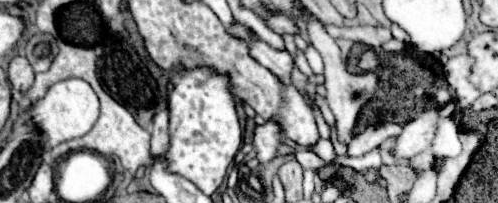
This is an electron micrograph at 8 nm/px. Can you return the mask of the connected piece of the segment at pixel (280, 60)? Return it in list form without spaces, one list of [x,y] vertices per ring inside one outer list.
[[[233,20],[233,24],[229,24],[225,28],[233,38],[243,40],[249,48],[249,56],[253,56],[253,60],[257,60],[263,68],[269,68],[269,72],[273,72],[273,76],[277,76],[277,80],[281,80],[283,84],[291,82],[291,72],[295,68],[295,60],[287,50],[277,50],[277,48],[269,46],[239,20]]]

